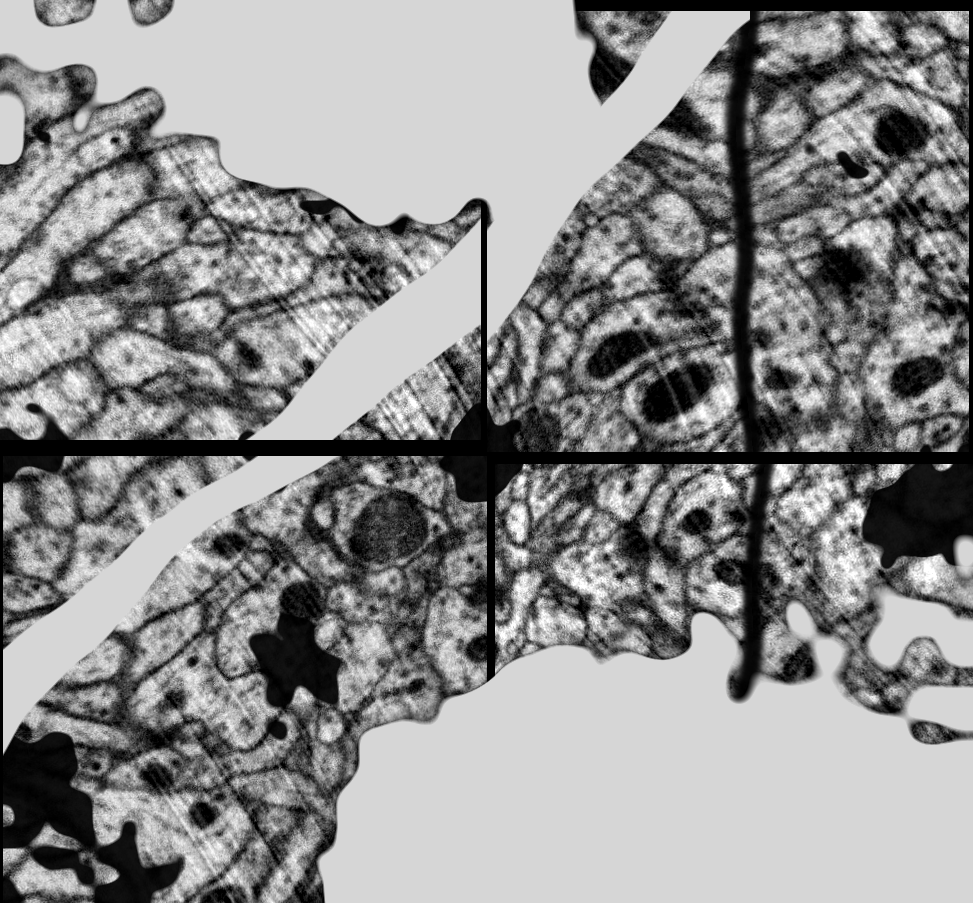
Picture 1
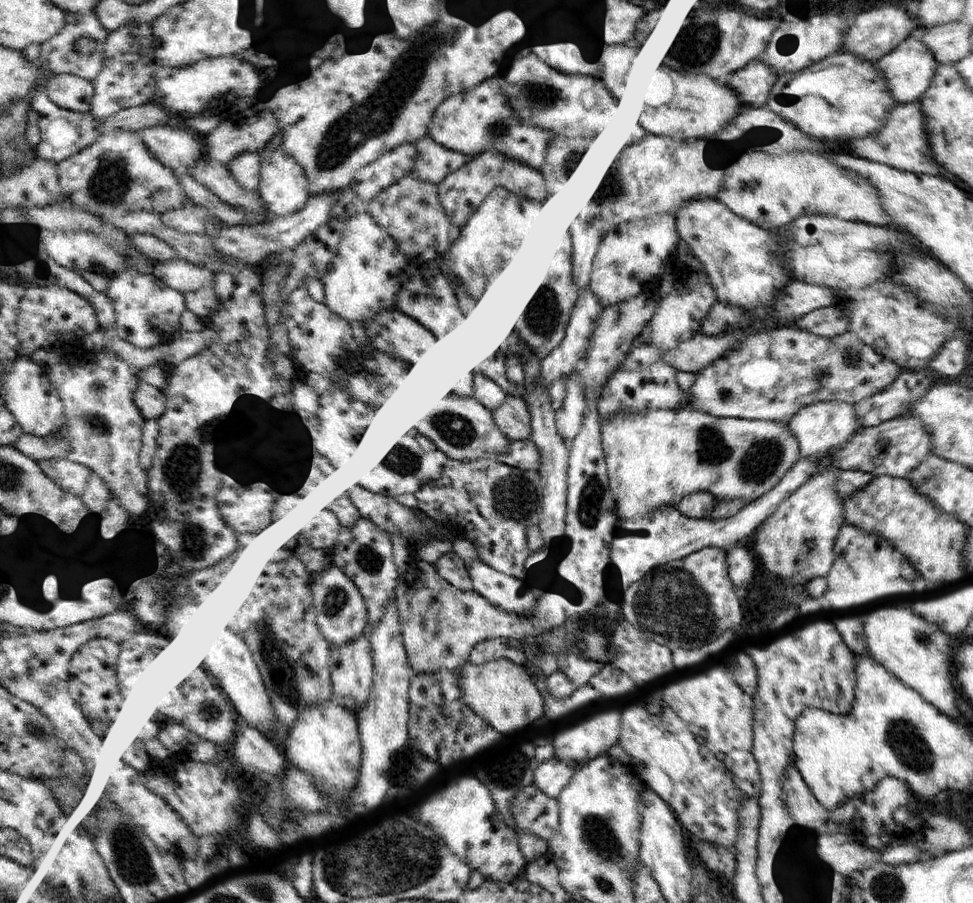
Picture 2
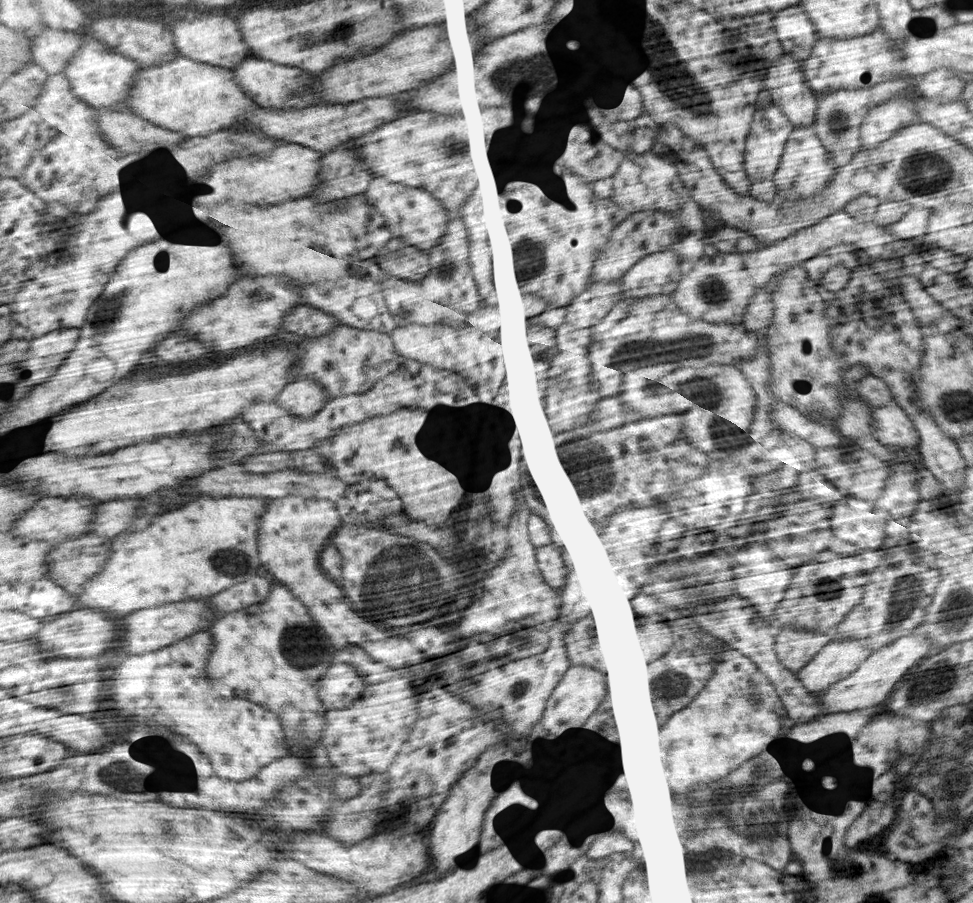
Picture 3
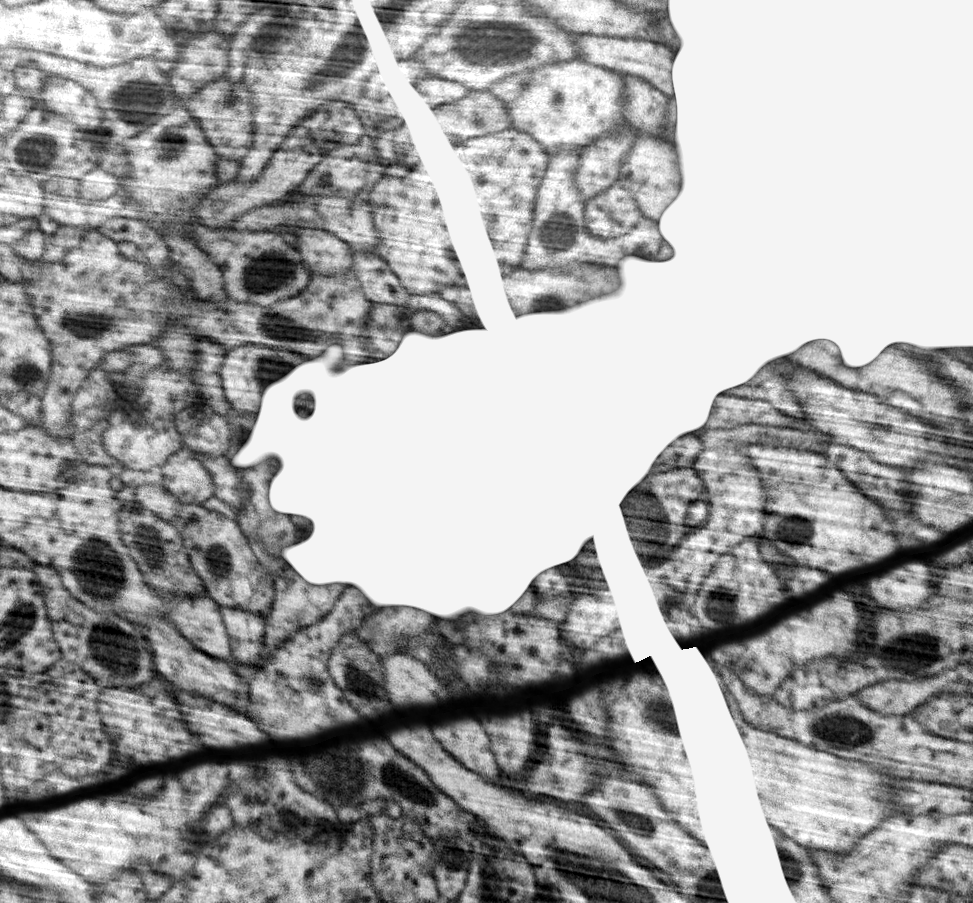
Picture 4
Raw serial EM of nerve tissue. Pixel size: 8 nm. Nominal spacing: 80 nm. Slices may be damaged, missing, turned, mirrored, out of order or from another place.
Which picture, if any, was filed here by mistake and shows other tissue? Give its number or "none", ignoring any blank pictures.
none

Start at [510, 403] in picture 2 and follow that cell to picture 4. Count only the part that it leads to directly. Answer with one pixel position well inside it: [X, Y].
[385, 329]

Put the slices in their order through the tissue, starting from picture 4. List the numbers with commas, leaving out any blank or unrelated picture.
4, 3, 1, 2

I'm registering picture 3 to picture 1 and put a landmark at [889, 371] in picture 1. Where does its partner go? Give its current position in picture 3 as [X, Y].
[930, 402]

